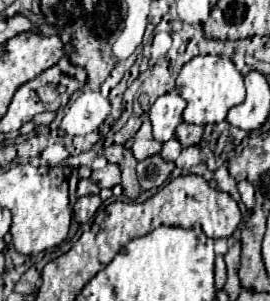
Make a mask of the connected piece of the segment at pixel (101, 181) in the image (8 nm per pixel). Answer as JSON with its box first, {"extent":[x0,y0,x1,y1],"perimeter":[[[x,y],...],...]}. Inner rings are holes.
{"extent":[90,164,121,188],"perimeter":[[[107,164],[102,169],[92,171],[90,180],[97,183],[101,188],[113,188],[121,182],[121,170],[115,164]]]}

